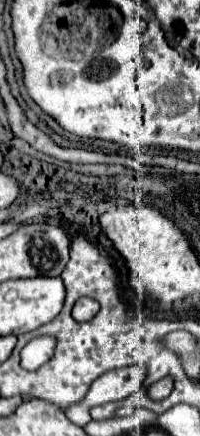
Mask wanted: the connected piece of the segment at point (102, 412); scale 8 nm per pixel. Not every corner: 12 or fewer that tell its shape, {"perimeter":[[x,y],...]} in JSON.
{"perimeter":[[105,403],[91,409],[93,419],[115,417],[115,409],[123,403]]}

